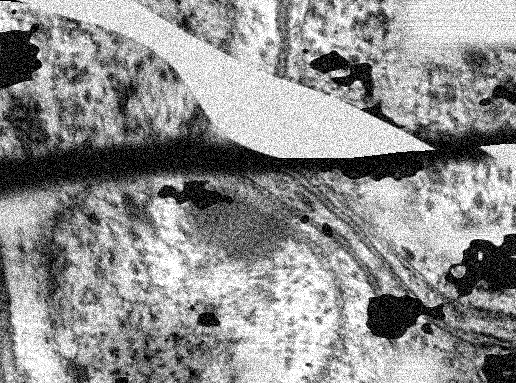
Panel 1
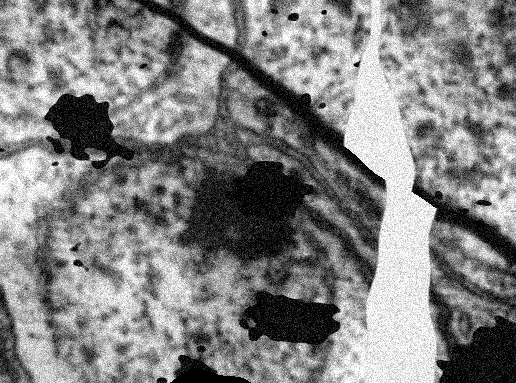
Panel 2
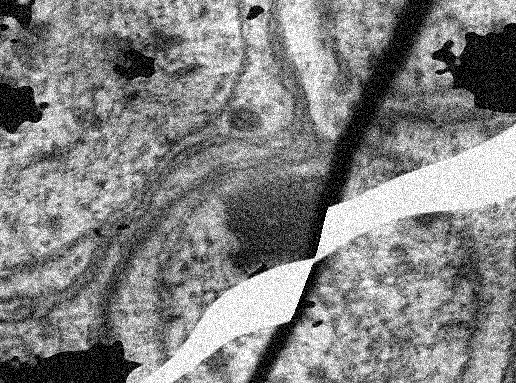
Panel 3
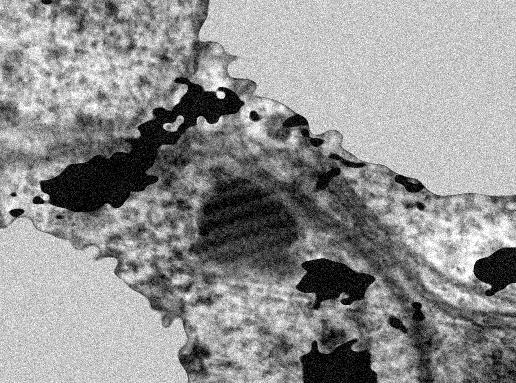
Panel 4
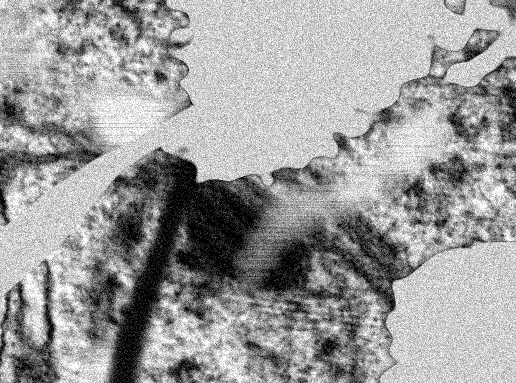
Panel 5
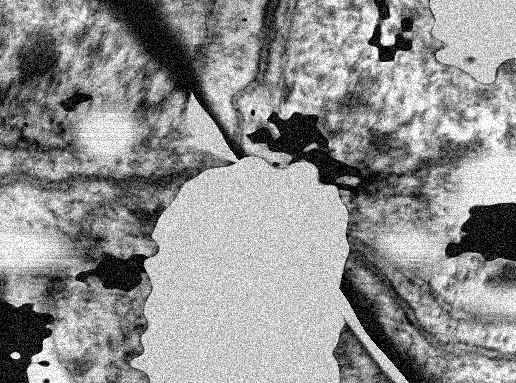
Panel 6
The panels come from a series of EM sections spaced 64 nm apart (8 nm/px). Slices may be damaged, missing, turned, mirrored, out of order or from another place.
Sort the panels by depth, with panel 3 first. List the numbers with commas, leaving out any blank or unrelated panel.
3, 4, 5, 2, 1, 6

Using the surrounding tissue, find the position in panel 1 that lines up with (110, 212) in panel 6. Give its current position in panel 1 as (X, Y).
(106, 194)

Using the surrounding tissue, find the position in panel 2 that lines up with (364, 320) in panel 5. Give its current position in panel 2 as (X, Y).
(345, 291)

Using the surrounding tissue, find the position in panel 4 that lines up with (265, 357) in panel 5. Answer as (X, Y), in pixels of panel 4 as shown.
(275, 344)

